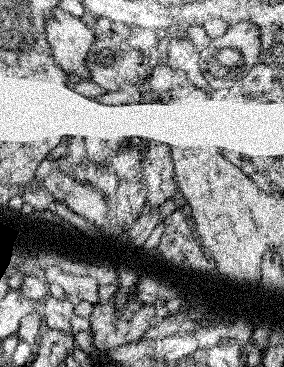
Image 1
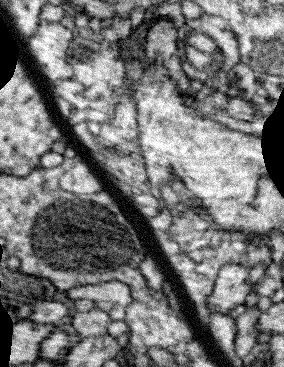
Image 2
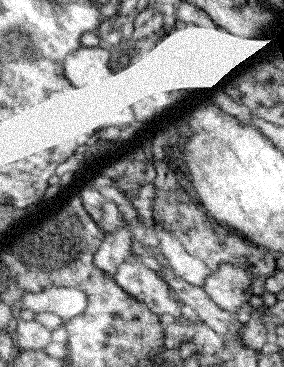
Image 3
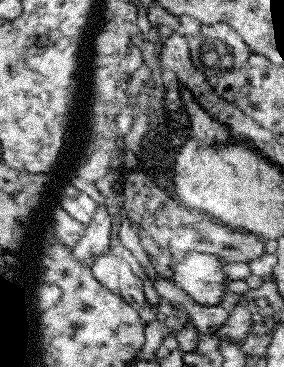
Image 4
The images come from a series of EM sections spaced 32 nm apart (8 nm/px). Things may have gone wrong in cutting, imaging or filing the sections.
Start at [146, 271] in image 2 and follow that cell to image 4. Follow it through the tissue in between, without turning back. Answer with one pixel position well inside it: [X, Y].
[98, 239]

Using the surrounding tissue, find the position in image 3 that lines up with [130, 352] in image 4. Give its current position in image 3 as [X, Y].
[152, 356]

